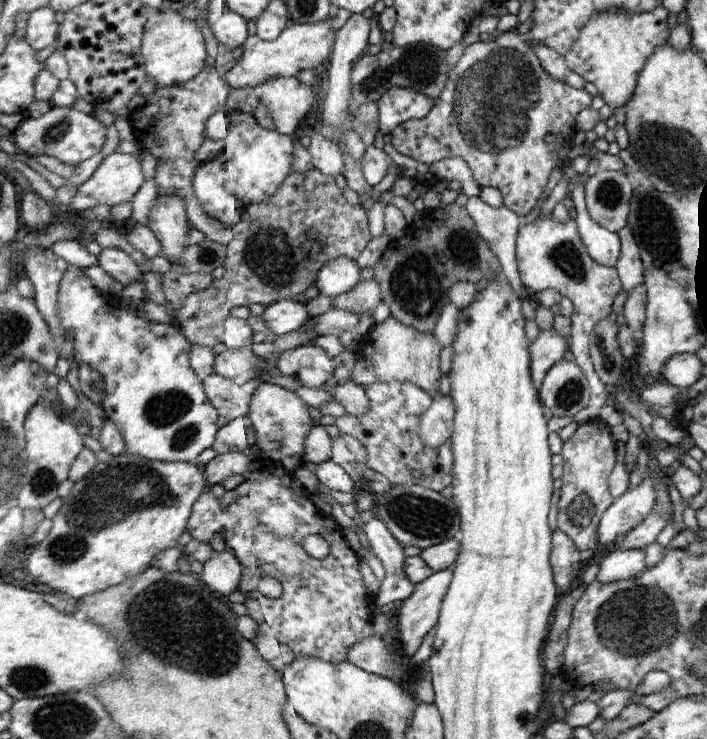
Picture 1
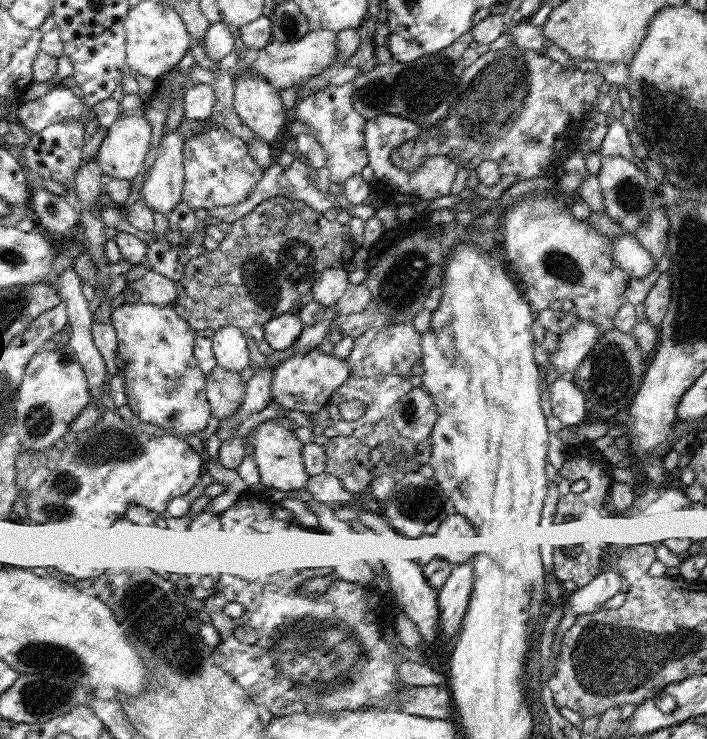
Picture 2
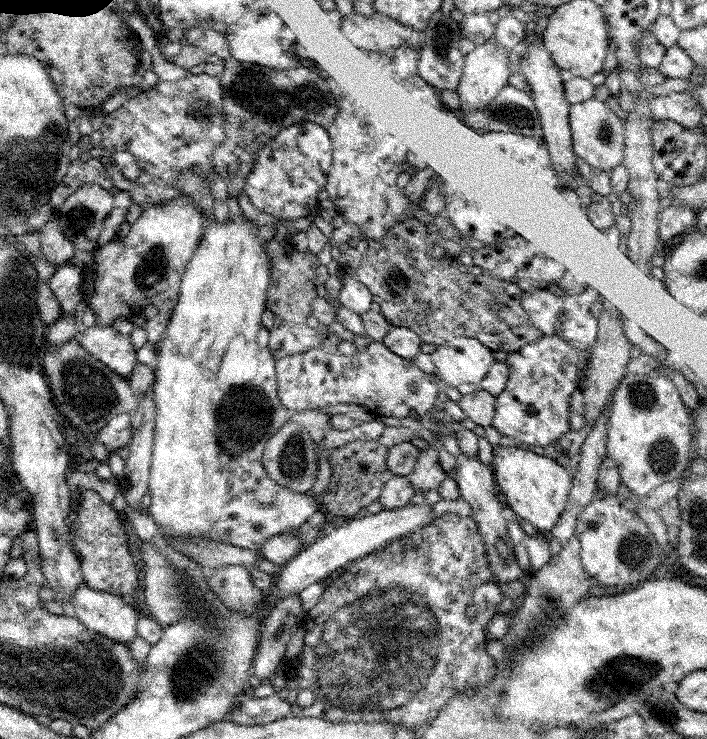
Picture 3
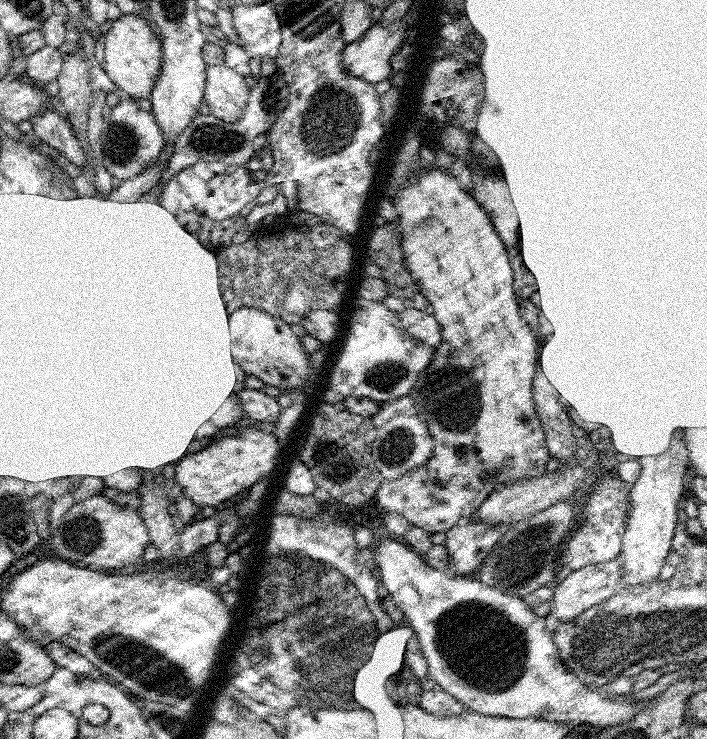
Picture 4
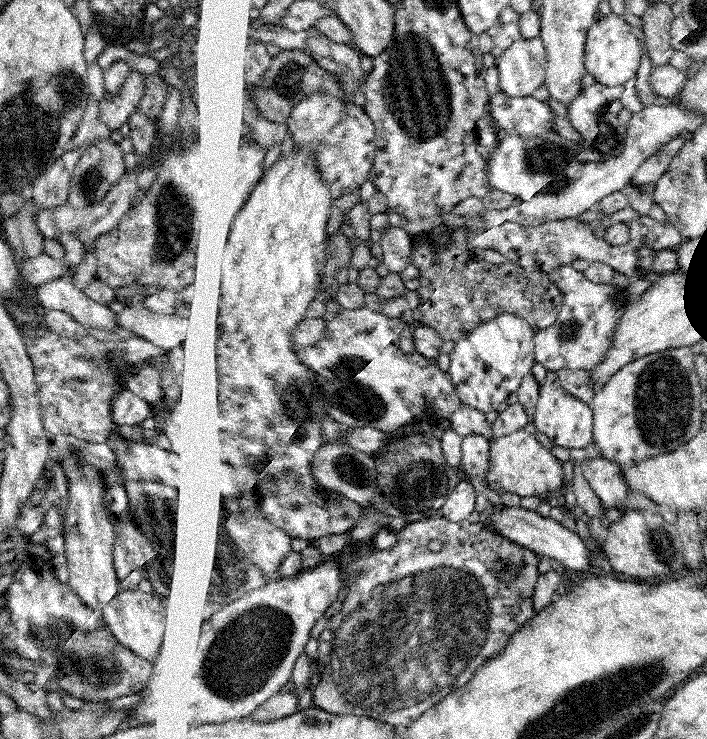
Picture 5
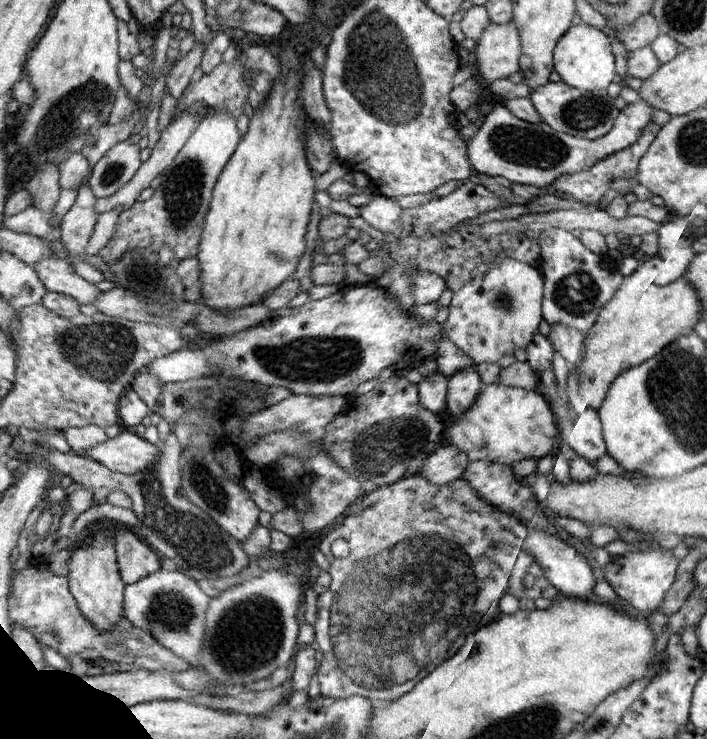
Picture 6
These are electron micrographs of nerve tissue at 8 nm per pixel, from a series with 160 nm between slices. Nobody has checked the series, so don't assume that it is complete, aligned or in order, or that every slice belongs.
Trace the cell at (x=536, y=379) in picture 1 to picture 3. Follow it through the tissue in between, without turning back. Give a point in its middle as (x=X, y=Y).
(x=107, y=346)

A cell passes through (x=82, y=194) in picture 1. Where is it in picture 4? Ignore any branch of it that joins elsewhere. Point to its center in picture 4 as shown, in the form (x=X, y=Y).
(x=134, y=139)

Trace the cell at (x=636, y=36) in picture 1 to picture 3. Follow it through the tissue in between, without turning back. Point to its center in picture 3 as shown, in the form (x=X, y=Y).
(x=73, y=29)

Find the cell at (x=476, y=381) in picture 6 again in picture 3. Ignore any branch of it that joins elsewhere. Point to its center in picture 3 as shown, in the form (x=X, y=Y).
(x=475, y=484)

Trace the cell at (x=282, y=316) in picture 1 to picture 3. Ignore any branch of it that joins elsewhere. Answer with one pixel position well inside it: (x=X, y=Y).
(x=402, y=342)

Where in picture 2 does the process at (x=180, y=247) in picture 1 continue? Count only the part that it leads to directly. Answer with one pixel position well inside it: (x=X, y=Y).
(x=163, y=190)

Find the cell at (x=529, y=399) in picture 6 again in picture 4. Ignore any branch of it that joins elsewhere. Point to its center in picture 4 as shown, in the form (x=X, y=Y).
(x=209, y=476)

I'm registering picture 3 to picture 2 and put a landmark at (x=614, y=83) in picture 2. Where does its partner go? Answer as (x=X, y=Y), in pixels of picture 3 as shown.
(x=76, y=133)

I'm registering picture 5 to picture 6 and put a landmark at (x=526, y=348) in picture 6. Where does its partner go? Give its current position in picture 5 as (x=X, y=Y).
(x=520, y=391)

